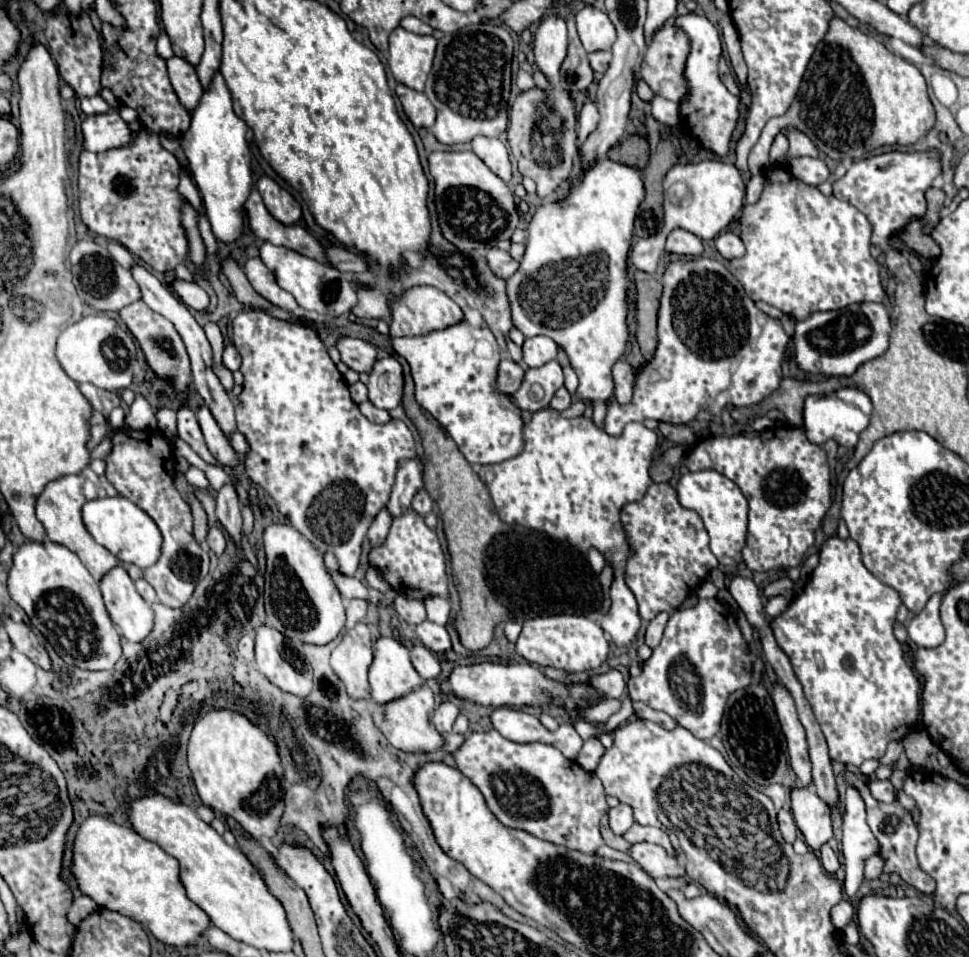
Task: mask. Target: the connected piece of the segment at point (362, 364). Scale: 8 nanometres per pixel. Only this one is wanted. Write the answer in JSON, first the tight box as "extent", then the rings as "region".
{"extent":[336,337,376,373],"region":[[[340,337],[336,343],[336,349],[340,351],[342,363],[346,363],[350,369],[362,373],[370,373],[374,361],[376,361],[376,347],[368,341],[356,339],[356,337]]]}

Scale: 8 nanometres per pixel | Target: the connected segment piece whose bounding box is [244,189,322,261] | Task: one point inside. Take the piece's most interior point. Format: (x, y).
(262, 224)

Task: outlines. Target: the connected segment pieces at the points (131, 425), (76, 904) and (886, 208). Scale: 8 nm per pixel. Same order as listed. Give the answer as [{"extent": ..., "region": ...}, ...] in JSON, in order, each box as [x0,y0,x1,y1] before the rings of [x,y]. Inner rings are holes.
[{"extent":[126,395,156,429],"region":[[[136,395],[136,401],[130,405],[130,411],[126,415],[126,427],[128,429],[154,429],[156,417],[150,409],[148,401],[142,395]]]},{"extent":[68,895,98,925],"region":[[[82,895],[82,897],[78,897],[78,899],[72,901],[72,907],[68,911],[68,921],[72,925],[78,925],[78,921],[82,921],[82,917],[94,913],[94,909],[98,909],[98,905],[90,897]]]},{"extent":[832,151,940,257],"region":[[[890,151],[890,153],[884,153],[884,155],[874,155],[874,157],[856,161],[846,171],[846,175],[842,179],[838,179],[832,187],[834,187],[834,197],[838,197],[840,201],[848,201],[860,213],[866,215],[866,219],[872,225],[870,252],[874,257],[880,257],[880,253],[884,253],[888,249],[888,237],[892,233],[900,231],[902,225],[906,225],[906,221],[910,221],[910,217],[922,217],[922,213],[926,211],[924,191],[930,187],[932,179],[938,173],[940,173],[940,157],[938,157],[936,151],[928,151],[928,153],[900,153],[900,151]]]}]

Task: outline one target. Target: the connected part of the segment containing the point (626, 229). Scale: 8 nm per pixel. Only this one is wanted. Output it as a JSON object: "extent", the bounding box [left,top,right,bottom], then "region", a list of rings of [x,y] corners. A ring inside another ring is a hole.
{"extent":[506,155,644,401],"region":[[[582,155],[576,157],[574,161],[574,169],[572,169],[572,187],[566,195],[566,199],[558,201],[558,199],[548,199],[544,201],[532,221],[528,223],[528,243],[526,243],[526,253],[524,259],[520,263],[520,269],[506,281],[508,283],[508,293],[510,293],[510,303],[512,303],[512,317],[514,317],[514,325],[524,333],[524,337],[534,337],[534,335],[546,335],[550,339],[554,339],[568,355],[572,369],[576,371],[580,385],[576,391],[576,397],[582,401],[608,401],[614,395],[614,385],[612,385],[612,363],[618,361],[624,351],[626,351],[626,341],[628,341],[628,329],[626,329],[626,287],[628,287],[628,279],[626,279],[626,259],[628,259],[628,251],[630,251],[630,239],[632,239],[632,229],[634,229],[634,219],[638,213],[638,205],[644,199],[644,183],[642,183],[642,171],[618,161],[610,161],[608,157],[600,157],[596,159],[592,165],[584,167]]]}

